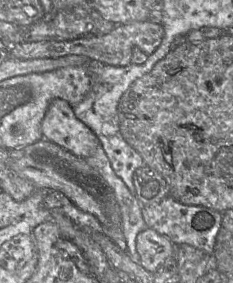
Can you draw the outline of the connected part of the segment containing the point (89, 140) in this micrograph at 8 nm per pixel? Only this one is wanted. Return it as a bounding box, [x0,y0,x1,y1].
[41,98,101,159]

